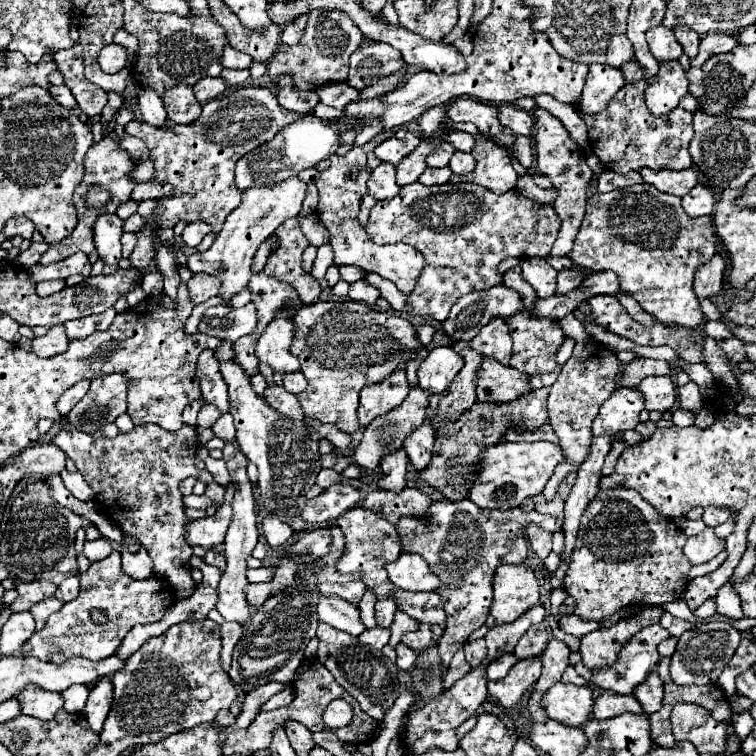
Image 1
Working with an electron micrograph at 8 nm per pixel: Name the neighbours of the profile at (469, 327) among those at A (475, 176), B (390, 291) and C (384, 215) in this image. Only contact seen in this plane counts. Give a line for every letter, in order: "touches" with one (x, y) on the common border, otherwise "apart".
A: apart
B: apart
C: touches (467, 294)

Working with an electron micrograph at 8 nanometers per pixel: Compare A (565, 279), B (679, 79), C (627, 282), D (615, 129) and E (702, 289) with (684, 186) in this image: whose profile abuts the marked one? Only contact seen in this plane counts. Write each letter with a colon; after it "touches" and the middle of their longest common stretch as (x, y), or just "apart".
A: apart
B: apart
C: touches (661, 190)
D: touches (665, 169)
E: apart

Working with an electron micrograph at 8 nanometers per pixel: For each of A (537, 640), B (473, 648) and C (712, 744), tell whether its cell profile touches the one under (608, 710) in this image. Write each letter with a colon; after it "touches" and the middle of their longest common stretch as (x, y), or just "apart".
A: apart
B: apart
C: apart

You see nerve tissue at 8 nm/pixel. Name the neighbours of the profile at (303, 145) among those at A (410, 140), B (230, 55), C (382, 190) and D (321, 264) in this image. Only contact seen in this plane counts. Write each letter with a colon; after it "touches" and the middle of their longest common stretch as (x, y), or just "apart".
A: apart
B: apart
C: apart
D: apart

